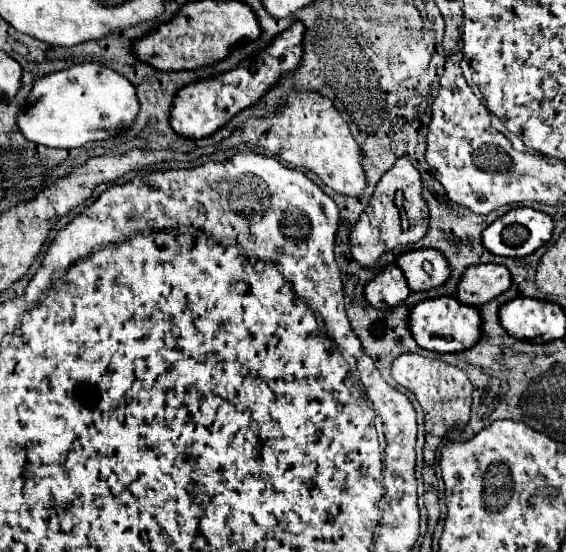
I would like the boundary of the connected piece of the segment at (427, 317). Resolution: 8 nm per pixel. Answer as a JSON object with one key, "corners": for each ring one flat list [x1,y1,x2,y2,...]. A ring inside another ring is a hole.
{"corners":[[437,297,421,301,411,309,409,329,423,349,437,353,459,353,471,349,481,339,481,311,473,305,461,305,455,297]]}

